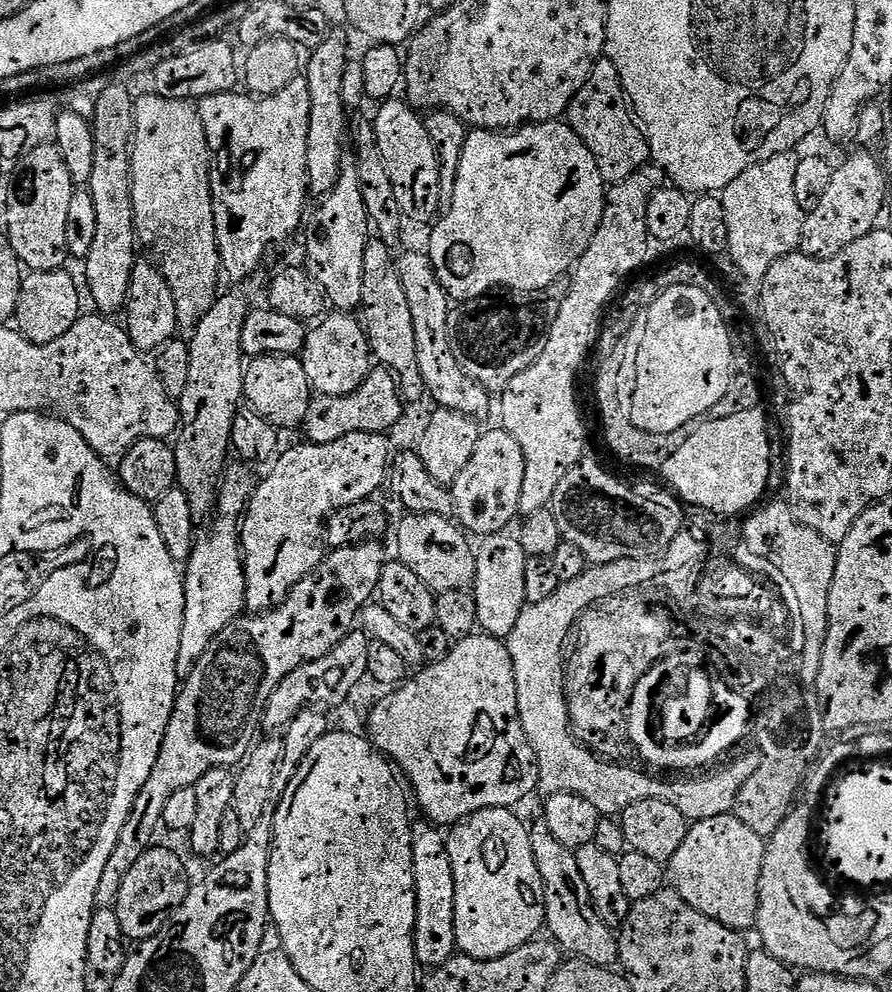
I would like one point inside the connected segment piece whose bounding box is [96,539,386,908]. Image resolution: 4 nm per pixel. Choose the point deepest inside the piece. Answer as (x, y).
(219, 705)

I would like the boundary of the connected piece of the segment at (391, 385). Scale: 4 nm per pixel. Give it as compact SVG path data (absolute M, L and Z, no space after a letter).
M383 366L373 367L371 374L354 390L354 394L345 396L316 396L302 425L307 439L314 444L338 442L338 438L346 438L346 434L359 432L387 433L400 420L406 407L401 393L398 391L396 377Z

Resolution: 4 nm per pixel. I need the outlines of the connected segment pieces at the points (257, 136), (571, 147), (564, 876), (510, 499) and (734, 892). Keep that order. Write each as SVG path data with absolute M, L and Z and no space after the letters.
M301 74L299 76L295 76L292 81L289 82L282 90L278 90L274 93L273 96L261 96L259 98L251 95L251 94L243 94L244 96L239 96L239 91L233 90L226 93L216 93L213 96L202 97L198 100L198 111L200 117L202 118L202 126L206 130L206 138L208 139L208 151L214 157L214 171L210 176L210 183L212 186L212 205L214 206L214 230L216 231L216 239L214 241L214 247L217 252L220 253L220 266L225 277L228 276L232 280L248 280L252 275L255 274L256 271L260 268L260 263L264 260L264 255L268 252L268 247L271 244L280 244L283 242L287 236L297 235L298 229L301 227L302 221L306 216L306 208L304 212L304 199L307 196L310 196L310 185L308 183L308 163L306 162L306 150L308 149L308 131L310 130L310 86L308 85L307 75Z
M549 122L547 124L526 124L523 128L505 130L503 132L488 132L484 128L469 131L463 140L460 161L456 164L456 181L450 184L452 205L447 205L446 211L435 221L431 229L432 237L428 240L426 251L442 286L449 297L456 300L476 300L487 294L491 288L513 288L516 292L540 292L548 288L559 276L567 277L582 253L588 249L598 226L602 222L604 202L606 199L606 185L602 174L598 170L598 162L594 154L578 138L578 134L566 122Z
M536 822L536 825L533 823L530 831L534 862L538 862L538 874L542 874L544 883L544 919L547 931L552 931L551 939L569 957L585 960L600 968L612 968L620 958L620 941L617 933L607 928L602 918L598 918L590 890L586 890L586 882L582 879L582 870L578 870L575 851L562 846L562 842L558 842L558 838L550 834L543 822Z
M496 426L493 432L485 431L478 446L474 446L470 462L466 462L462 474L458 474L450 486L454 516L459 527L476 538L503 533L507 529L504 527L520 516L522 481L525 479L526 458L522 458L522 446L518 446L503 427Z
M735 814L697 820L689 827L686 842L678 846L678 854L667 861L671 887L694 910L702 910L706 918L737 930L751 929L760 909L765 847L765 837L754 834Z

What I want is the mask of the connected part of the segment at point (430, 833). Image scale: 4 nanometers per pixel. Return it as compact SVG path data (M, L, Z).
M416 822L412 826L416 887L416 931L412 933L412 945L417 965L424 967L425 964L425 969L431 970L458 952L454 934L454 870L450 866L445 833L431 822L423 823Z

